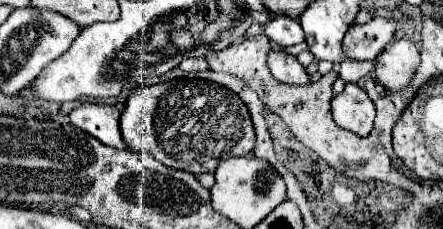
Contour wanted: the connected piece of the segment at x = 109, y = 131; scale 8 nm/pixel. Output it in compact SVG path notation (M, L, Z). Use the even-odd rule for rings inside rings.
M83 102L79 108L69 112L69 120L73 126L89 132L105 146L127 148L119 132L119 116L121 112L115 106L95 102Z

